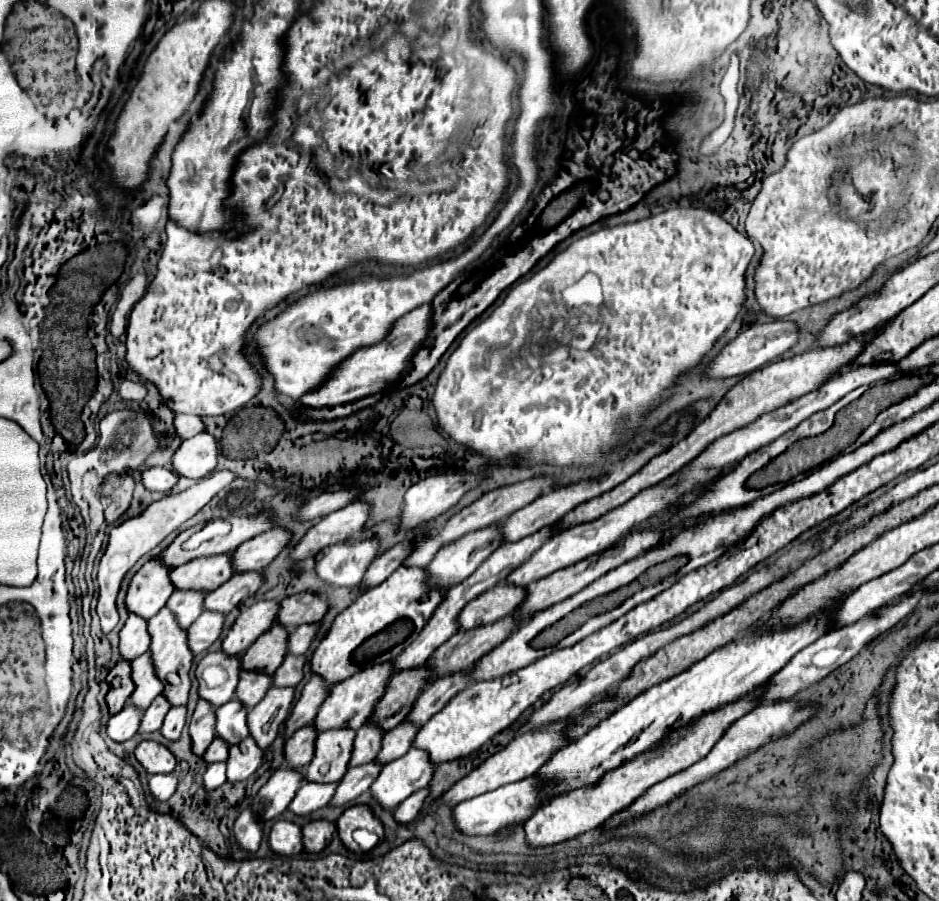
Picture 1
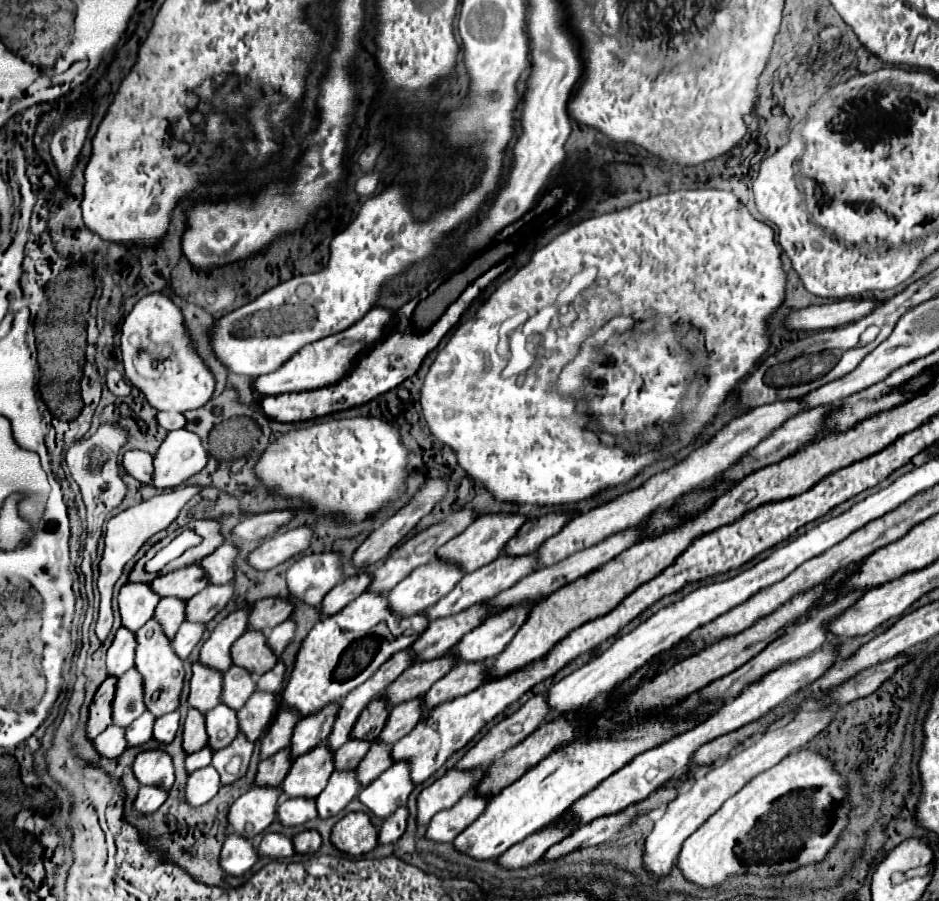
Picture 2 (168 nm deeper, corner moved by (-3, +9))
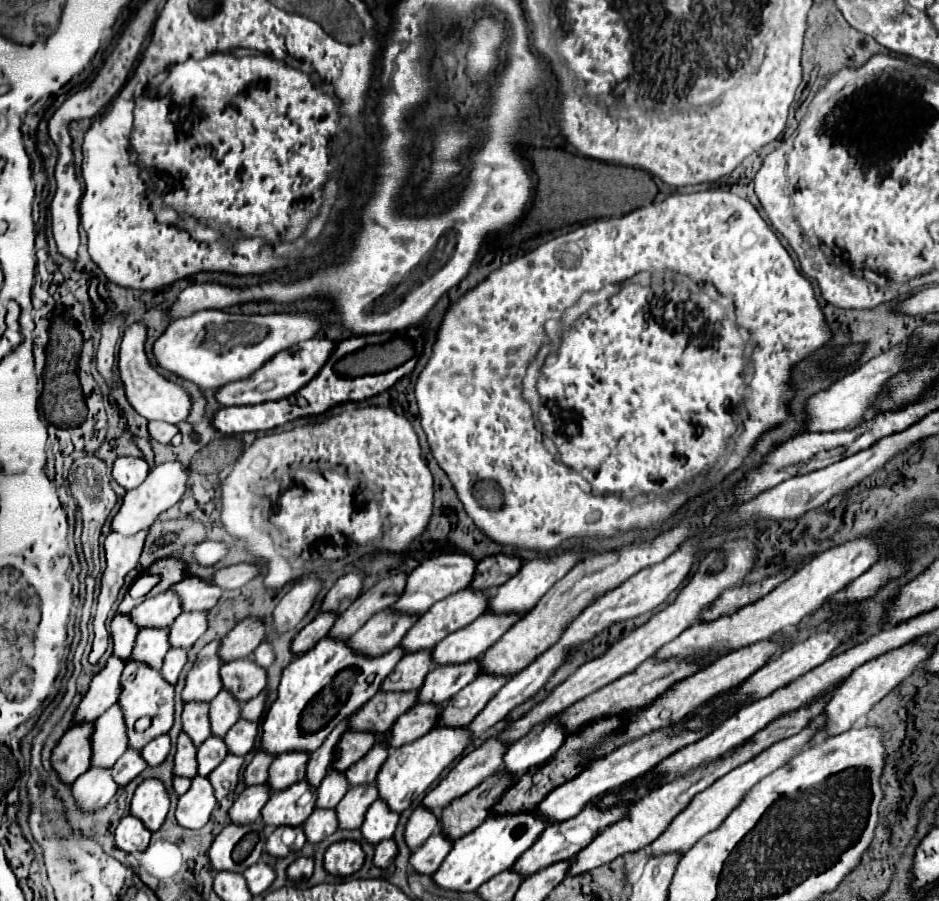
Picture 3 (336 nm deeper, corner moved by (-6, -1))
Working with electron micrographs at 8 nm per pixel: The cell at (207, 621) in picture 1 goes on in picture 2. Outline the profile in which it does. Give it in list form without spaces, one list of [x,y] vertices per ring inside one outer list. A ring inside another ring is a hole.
[[[183,622],[179,626],[175,638],[171,640],[171,646],[173,646],[173,652],[177,654],[177,658],[185,660],[191,654],[191,650],[203,636],[203,630],[205,630],[205,626],[195,626],[193,622]]]

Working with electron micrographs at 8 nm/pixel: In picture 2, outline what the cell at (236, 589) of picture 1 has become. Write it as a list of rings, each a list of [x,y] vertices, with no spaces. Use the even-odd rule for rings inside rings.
[[[233,582],[229,586],[207,586],[185,602],[185,620],[207,624],[231,600],[231,594]]]

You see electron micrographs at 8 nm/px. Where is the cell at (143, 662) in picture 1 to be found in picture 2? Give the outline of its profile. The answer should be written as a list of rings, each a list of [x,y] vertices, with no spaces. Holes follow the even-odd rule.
[[[131,668],[123,678],[115,684],[115,696],[113,696],[113,726],[127,728],[133,720],[137,720],[145,712],[143,702],[143,682],[139,682],[139,674],[135,674],[135,668]]]

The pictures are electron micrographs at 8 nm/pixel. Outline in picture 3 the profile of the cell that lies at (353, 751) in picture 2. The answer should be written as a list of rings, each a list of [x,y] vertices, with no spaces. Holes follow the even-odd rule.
[[[332,768],[326,774],[326,778],[322,780],[322,784],[318,786],[316,806],[318,808],[336,808],[336,804],[344,798],[348,788],[350,788],[350,782],[346,780],[346,774]]]

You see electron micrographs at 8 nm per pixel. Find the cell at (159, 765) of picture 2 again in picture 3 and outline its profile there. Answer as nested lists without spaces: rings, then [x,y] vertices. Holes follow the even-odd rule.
[[[146,778],[134,792],[130,812],[136,818],[140,818],[146,824],[146,828],[154,832],[162,826],[168,814],[168,808],[170,808],[170,796],[162,780]]]

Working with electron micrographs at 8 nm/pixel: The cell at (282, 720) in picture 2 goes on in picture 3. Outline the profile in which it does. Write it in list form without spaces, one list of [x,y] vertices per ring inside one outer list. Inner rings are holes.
[[[256,752],[254,754],[254,760],[246,766],[246,772],[244,772],[244,782],[248,786],[252,784],[262,784],[266,782],[266,776],[268,776],[268,768],[270,764],[274,762],[274,756],[270,756],[268,752]]]

